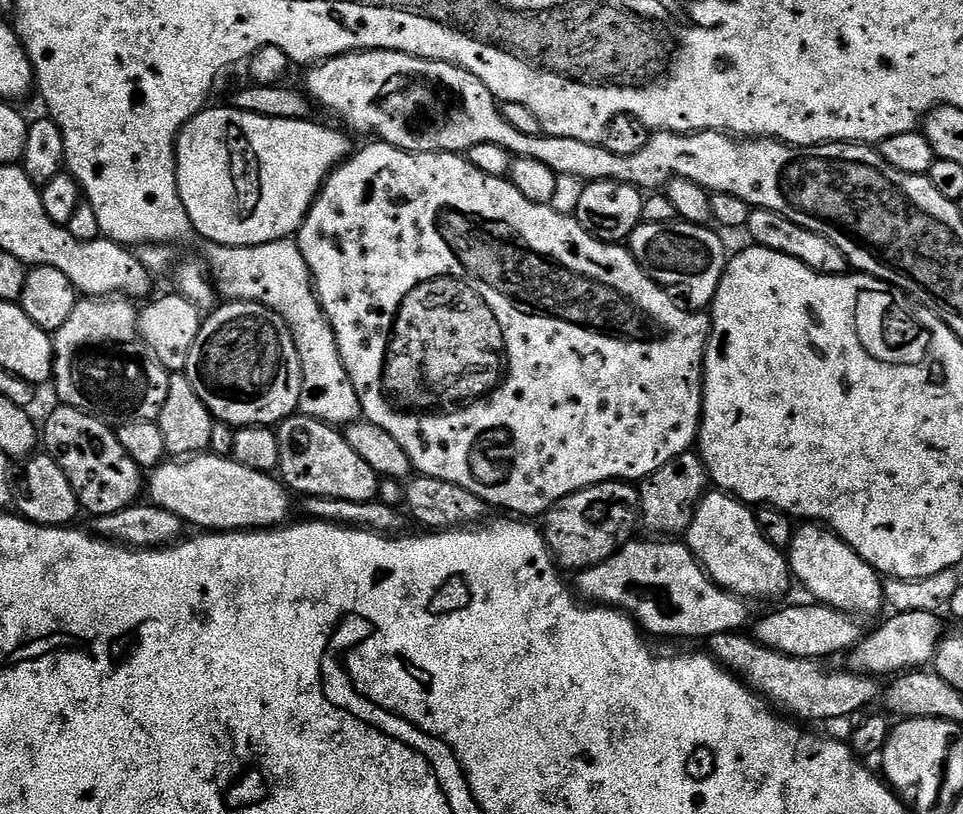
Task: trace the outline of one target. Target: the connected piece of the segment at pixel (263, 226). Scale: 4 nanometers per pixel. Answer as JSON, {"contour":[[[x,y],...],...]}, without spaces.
{"contour":[[[231,106],[225,108],[205,107],[191,122],[184,125],[184,129],[176,137],[176,181],[178,182],[178,194],[182,198],[182,206],[186,206],[186,214],[190,218],[195,235],[205,236],[205,241],[213,244],[225,244],[231,248],[253,248],[259,244],[269,244],[275,240],[286,240],[295,237],[300,231],[302,222],[310,210],[310,206],[316,200],[321,186],[327,180],[328,175],[339,164],[343,164],[353,151],[354,145],[343,136],[345,133],[339,127],[327,128],[324,124],[315,124],[315,119],[283,120],[282,118],[266,118],[258,114],[246,114],[242,110]]]}

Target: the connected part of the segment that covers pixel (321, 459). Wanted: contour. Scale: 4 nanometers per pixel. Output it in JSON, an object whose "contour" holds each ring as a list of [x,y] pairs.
{"contour":[[[293,414],[280,421],[275,433],[280,454],[278,476],[293,493],[301,497],[325,496],[346,502],[370,502],[379,497],[382,477],[370,470],[360,455],[354,454],[343,431],[321,420]]]}

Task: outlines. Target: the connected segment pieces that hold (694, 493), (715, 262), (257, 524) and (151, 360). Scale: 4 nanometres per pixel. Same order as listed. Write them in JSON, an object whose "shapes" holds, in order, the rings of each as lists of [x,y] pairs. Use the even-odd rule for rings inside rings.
{"shapes":[[[[689,450],[678,454],[678,458],[670,458],[666,466],[654,470],[654,474],[647,476],[639,485],[640,520],[643,527],[645,524],[652,531],[649,533],[660,538],[676,538],[687,533],[694,522],[696,508],[709,488],[708,467],[704,465],[699,451]]],[[[673,222],[671,224],[646,224],[641,223],[632,231],[631,236],[628,237],[626,241],[626,247],[629,252],[631,252],[632,257],[638,262],[638,266],[642,271],[644,271],[654,283],[663,286],[668,290],[677,290],[676,288],[681,288],[682,291],[688,295],[688,301],[686,301],[687,307],[692,310],[704,310],[711,305],[714,294],[718,290],[718,282],[722,278],[724,273],[724,266],[726,263],[726,255],[724,256],[724,244],[720,241],[721,233],[719,231],[711,232],[713,229],[711,227],[705,226],[703,224],[685,224],[683,222]]],[[[211,454],[172,458],[151,469],[146,496],[158,507],[178,514],[185,525],[214,532],[275,530],[289,523],[294,499],[275,475],[250,470],[250,466],[242,466],[227,456]]],[[[102,296],[99,298],[80,298],[74,306],[74,314],[62,325],[52,336],[52,378],[51,383],[56,384],[56,396],[61,405],[69,408],[77,408],[94,418],[103,420],[109,426],[119,426],[130,422],[146,422],[147,420],[159,421],[162,402],[166,402],[166,390],[168,389],[168,378],[170,373],[164,369],[162,362],[148,349],[148,343],[140,337],[140,327],[138,326],[138,308],[131,299],[113,298]]]]}

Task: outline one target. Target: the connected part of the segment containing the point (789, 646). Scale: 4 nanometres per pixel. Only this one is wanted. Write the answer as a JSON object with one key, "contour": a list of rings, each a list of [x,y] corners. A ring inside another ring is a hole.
{"contour":[[[807,602],[808,604],[792,604],[789,608],[780,608],[769,616],[764,616],[756,624],[755,640],[770,650],[778,650],[782,654],[790,654],[794,658],[823,661],[824,656],[836,656],[851,652],[852,647],[862,639],[862,631],[855,624],[851,615],[830,608],[825,604]]]}

